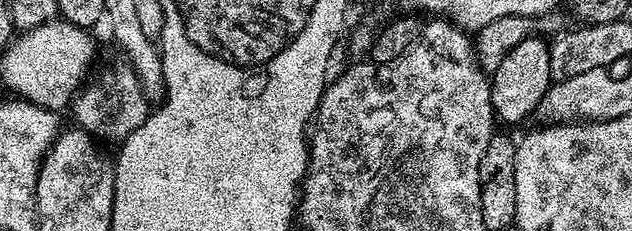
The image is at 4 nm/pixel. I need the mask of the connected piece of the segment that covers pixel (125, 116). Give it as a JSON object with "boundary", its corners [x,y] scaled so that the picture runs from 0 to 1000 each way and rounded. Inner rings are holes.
{"boundary":[[[195,277],[174,286],[152,355],[147,346],[134,364],[111,459],[111,489],[120,502],[119,537],[160,615],[195,619],[206,580],[218,567],[218,550],[228,541],[237,485],[237,442],[222,372],[222,333],[207,277]]]}

